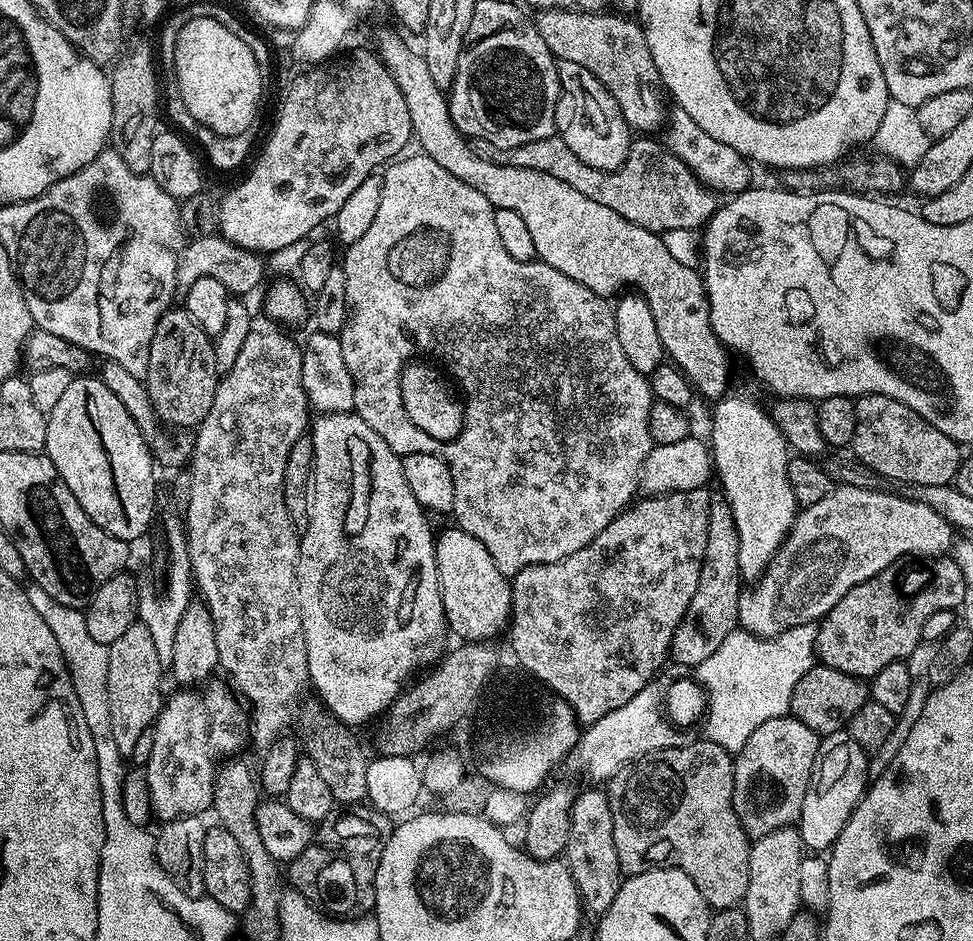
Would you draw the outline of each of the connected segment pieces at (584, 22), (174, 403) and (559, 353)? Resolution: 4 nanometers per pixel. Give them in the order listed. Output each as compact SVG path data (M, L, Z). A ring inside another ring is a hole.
M549 8L539 13L540 17L535 17L534 23L538 34L542 34L542 42L556 57L557 61L578 62L578 66L586 66L606 90L618 102L618 106L624 111L624 117L629 128L640 134L648 134L651 128L656 128L660 124L660 119L664 116L664 104L660 101L662 96L662 85L660 75L654 66L654 58L650 58L650 46L646 46L644 30L635 19L627 20L627 15L603 16L605 13L600 10L573 10L570 8Z
M176 306L162 314L162 318L158 322L158 330L154 330L154 342L150 342L150 366L142 379L147 385L153 409L165 425L171 426L176 430L192 430L204 421L206 414L210 414L210 402L214 402L214 394L216 393L216 385L218 383L218 373L214 366L214 340L213 337L206 334L206 330L202 330L202 326L198 326L198 322L194 322L192 315L183 307Z
M423 154L415 155L405 155L403 158L397 158L383 169L384 185L382 186L382 202L378 202L378 215L374 217L374 222L370 222L370 230L366 230L366 234L362 234L362 238L358 238L358 242L347 245L345 252L348 253L345 256L343 253L342 256L342 267L346 278L348 317L344 323L344 329L338 335L342 346L342 358L346 361L346 370L350 370L350 378L354 382L354 412L355 415L362 418L362 422L366 422L366 426L370 426L370 430L374 430L374 434L378 434L378 438L382 438L382 442L386 442L386 446L390 446L390 450L394 450L396 456L403 458L410 454L425 452L444 459L446 466L450 466L450 474L454 478L454 506L451 515L456 516L456 520L454 520L455 527L466 530L466 534L478 538L478 542L482 542L482 546L486 546L486 550L490 550L490 558L494 558L498 570L502 570L504 576L511 578L518 575L522 568L531 564L558 562L566 559L570 554L582 550L591 540L598 538L598 534L602 534L602 530L606 530L606 526L610 526L610 522L614 517L620 515L633 503L634 497L637 495L635 492L638 492L640 471L644 468L644 459L650 454L650 450L654 446L650 438L650 426L648 425L650 406L654 399L652 386L649 377L643 376L638 370L634 370L634 366L630 366L626 354L622 354L622 346L618 343L618 334L616 333L616 314L613 305L605 297L594 294L594 290L582 286L582 282L574 282L574 278L566 278L566 274L562 274L562 270L554 270L554 266L549 264L543 262L533 262L531 264L514 262L514 258L510 258L510 254L506 254L502 241L498 239L498 230L494 227L496 209L492 207L492 203L482 194L478 194L478 190L474 190L474 186L466 186L466 182L454 178L454 174L450 174L450 170L442 170L442 166L438 166L438 162L434 162L434 158ZM415 352L433 352L434 355L441 356L448 363L449 370L460 379L460 384L464 387L465 394L468 395L468 400L463 401L464 429L454 440L442 441L438 438L430 438L430 434L426 434L418 426L414 426L410 414L406 414L406 406L402 402L402 394L400 393L400 374L404 371L405 364L415 357L412 356Z

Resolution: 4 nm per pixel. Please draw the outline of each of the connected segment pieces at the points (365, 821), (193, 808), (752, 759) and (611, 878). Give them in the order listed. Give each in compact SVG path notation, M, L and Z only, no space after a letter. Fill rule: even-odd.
M336 810L319 821L311 844L287 865L286 880L317 908L336 918L355 918L376 906L376 871L382 850L392 836L393 821L383 812Z
M176 690L172 697L163 701L160 715L151 729L153 736L153 752L150 754L146 771L150 782L150 798L152 799L152 811L155 819L160 822L176 820L182 814L204 814L212 807L212 795L214 794L215 780L218 768L213 766L212 760L208 760L208 752L218 747L216 736L228 732L232 724L224 716L216 713L216 700L207 696L200 690Z
M791 714L762 722L746 738L746 746L735 753L732 762L732 805L748 837L765 836L799 821L802 798L806 798L820 742L821 737L810 726L798 722Z
M581 791L577 795L570 814L566 863L572 871L583 911L593 912L596 918L603 916L606 910L610 910L610 902L614 902L614 894L618 894L622 883L618 850L614 850L614 822L610 818L607 791Z

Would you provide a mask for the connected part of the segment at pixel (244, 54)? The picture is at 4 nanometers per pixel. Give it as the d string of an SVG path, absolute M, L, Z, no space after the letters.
M183 21L173 48L171 67L181 88L182 102L202 127L220 135L236 135L257 123L266 76L259 72L250 46L228 29L225 21Z

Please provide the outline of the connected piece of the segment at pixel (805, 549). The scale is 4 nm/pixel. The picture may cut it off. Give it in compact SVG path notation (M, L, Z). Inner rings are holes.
M840 484L833 487L826 498L807 505L797 515L780 548L772 555L762 575L752 589L741 591L738 602L739 627L753 636L776 636L794 626L816 624L854 586L874 578L890 565L905 558L923 558L945 555L953 547L954 529L938 514L922 502L907 500L895 491L884 492L880 488L863 488Z

